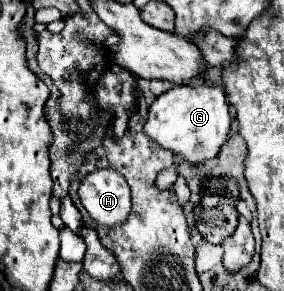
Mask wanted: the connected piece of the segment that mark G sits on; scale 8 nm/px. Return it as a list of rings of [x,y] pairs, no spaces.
[[[181,84],[155,98],[143,130],[153,142],[183,156],[189,164],[201,164],[219,154],[229,128],[231,116],[223,88],[209,84]]]

